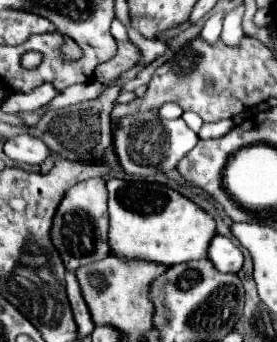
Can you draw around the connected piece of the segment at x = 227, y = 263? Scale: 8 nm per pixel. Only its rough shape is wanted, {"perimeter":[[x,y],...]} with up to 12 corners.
{"perimeter":[[216,234],[208,258],[220,272],[238,272],[244,264],[240,248]]}

